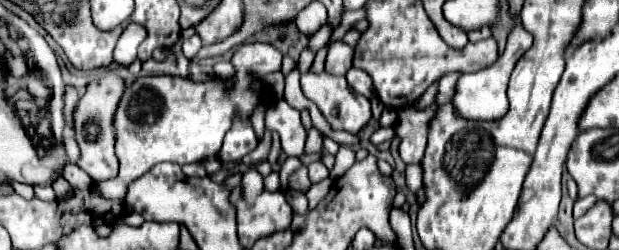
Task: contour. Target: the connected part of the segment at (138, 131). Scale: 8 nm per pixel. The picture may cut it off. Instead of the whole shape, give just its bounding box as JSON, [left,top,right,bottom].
[100,43,282,201]

